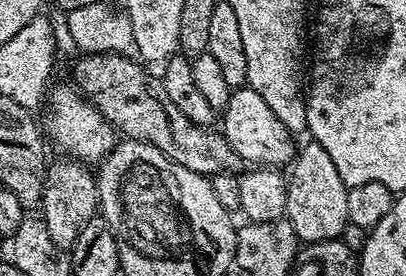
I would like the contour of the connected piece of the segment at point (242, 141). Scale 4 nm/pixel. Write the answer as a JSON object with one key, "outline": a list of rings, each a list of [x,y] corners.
{"outline":[[[248,87],[235,88],[226,108],[221,110],[220,125],[221,121],[221,134],[231,144],[233,151],[242,157],[243,162],[254,167],[286,167],[293,162],[296,152],[295,138],[288,127],[284,127],[284,123],[280,123],[276,115],[272,115],[268,103],[264,103],[264,99],[256,95],[256,91]]]}

